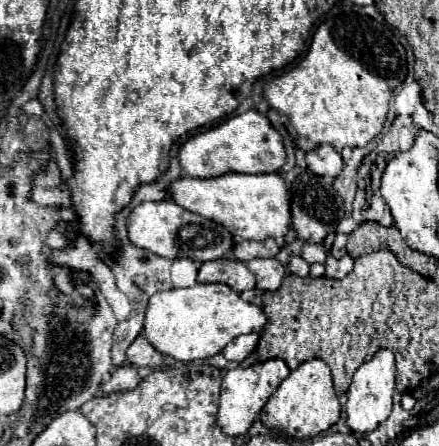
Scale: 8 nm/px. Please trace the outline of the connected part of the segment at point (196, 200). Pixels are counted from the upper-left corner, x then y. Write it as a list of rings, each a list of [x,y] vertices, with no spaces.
[[[225,173],[211,179],[193,179],[181,177],[169,187],[171,199],[205,219],[221,223],[235,239],[253,239],[261,241],[267,237],[283,237],[291,227],[289,215],[289,189],[287,183],[277,173],[265,175],[243,175],[243,173]]]

